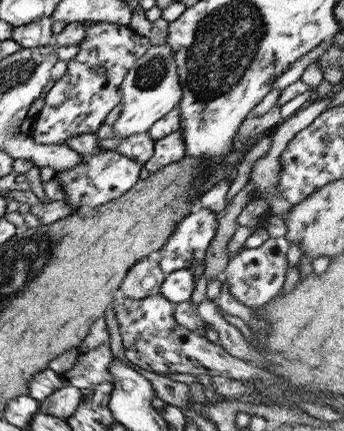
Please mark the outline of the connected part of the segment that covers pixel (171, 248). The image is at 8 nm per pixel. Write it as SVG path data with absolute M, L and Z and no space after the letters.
M198 207L182 218L158 252L159 266L168 275L183 268L193 269L204 262L205 253L218 228L216 213Z

